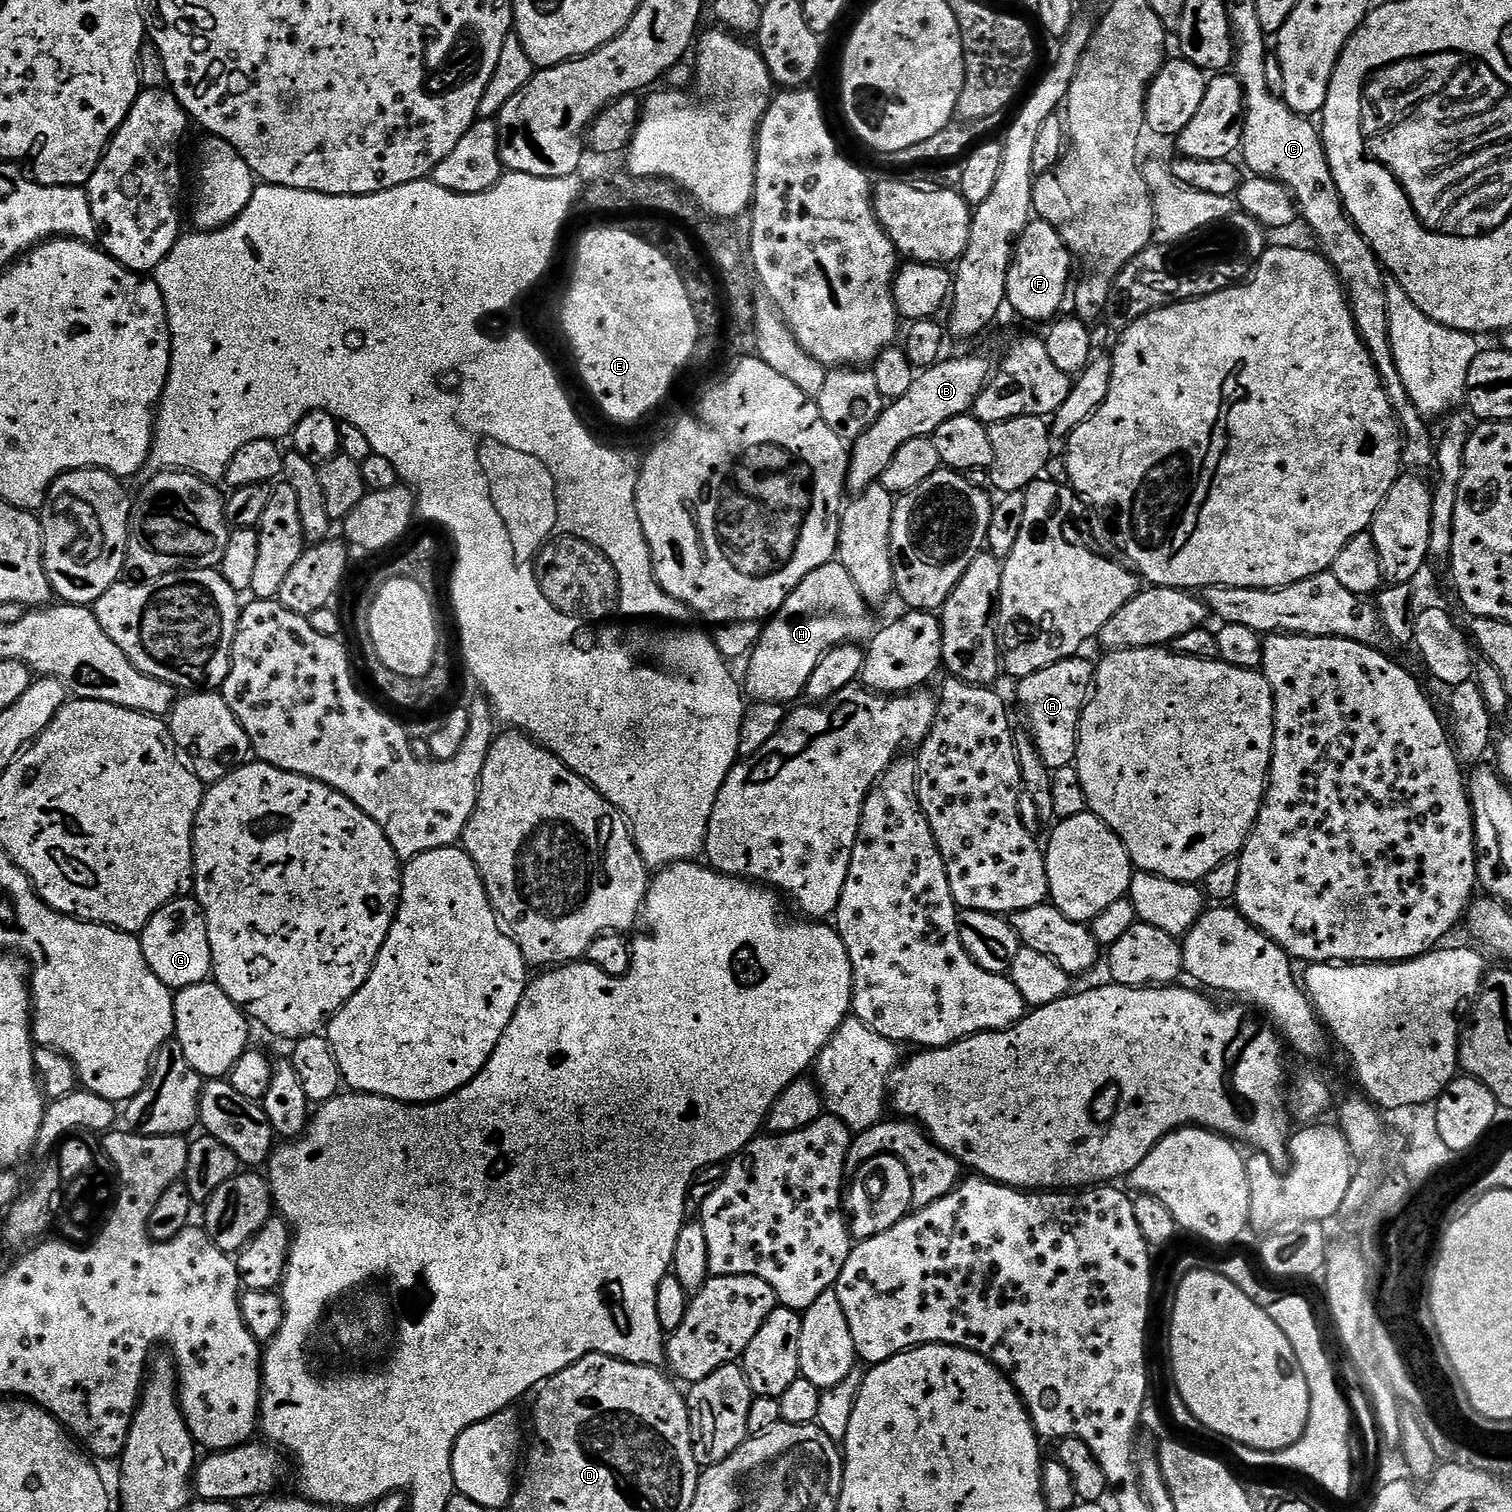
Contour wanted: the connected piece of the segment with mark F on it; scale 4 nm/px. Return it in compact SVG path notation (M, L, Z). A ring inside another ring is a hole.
M1036 218L1028 224L1013 252L1007 274L1007 303L1028 320L1055 319L1063 302L1070 278L1072 255L1056 228Z

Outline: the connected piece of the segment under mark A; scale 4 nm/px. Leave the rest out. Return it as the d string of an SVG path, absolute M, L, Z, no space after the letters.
M1080 659L1054 662L1054 666L1046 666L1017 683L1020 685L1016 688L1016 696L1028 711L1028 720L1032 723L1032 741L1036 743L1042 762L1053 770L1067 768L1075 761L1080 741L1080 715L1094 687L1093 661Z

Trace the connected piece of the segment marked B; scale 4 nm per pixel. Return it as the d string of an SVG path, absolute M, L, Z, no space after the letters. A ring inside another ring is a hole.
M956 356L953 360L941 359L930 368L923 369L913 379L910 390L902 394L902 398L891 401L881 412L880 417L866 430L866 434L854 441L850 448L850 459L848 462L848 487L847 491L852 494L865 492L871 484L877 483L883 477L886 466L890 466L890 461L906 442L914 438L927 436L932 438L935 432L944 422L959 415L969 414L976 407L976 399L982 394L982 390L988 384L994 372L994 364L991 364L984 356Z

